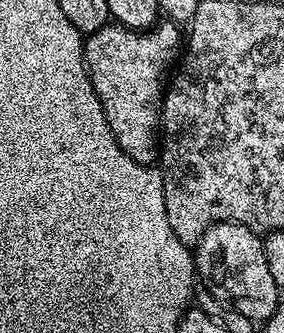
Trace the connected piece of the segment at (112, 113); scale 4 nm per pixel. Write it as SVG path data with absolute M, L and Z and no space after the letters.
M169 19L159 20L145 31L107 23L85 38L86 73L100 99L108 127L124 155L141 165L153 166L159 160L162 99L168 88L168 74L179 60L183 45L183 30Z

